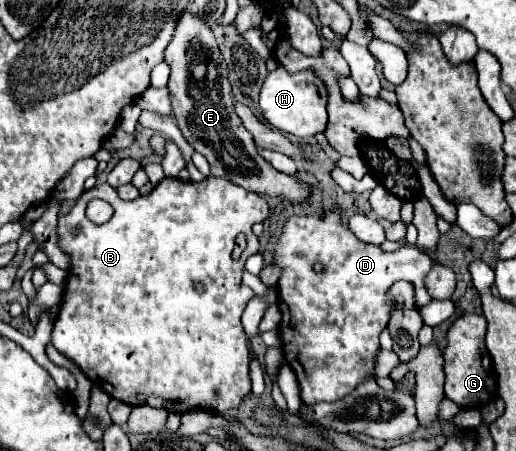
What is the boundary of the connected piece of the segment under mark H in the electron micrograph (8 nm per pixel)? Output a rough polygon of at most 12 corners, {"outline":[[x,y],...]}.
{"outline":[[281,65],[261,87],[263,119],[297,137],[323,133],[327,91]]}

